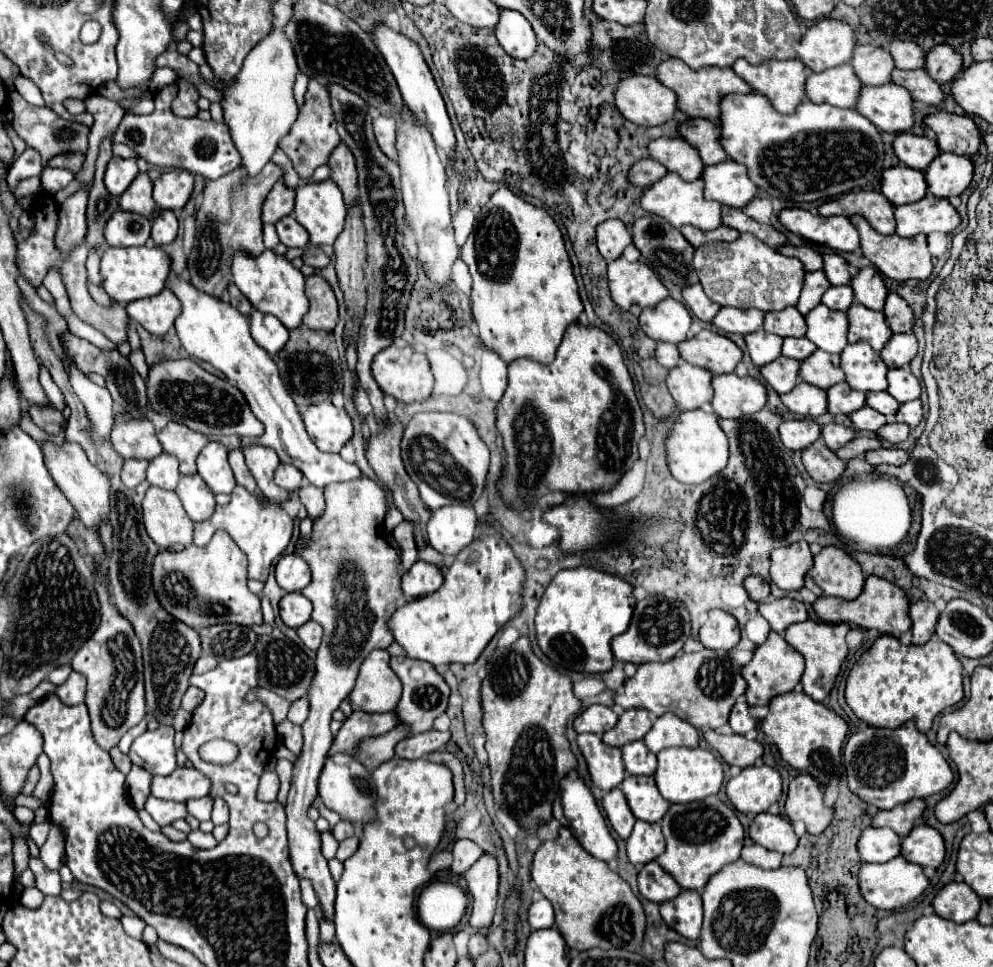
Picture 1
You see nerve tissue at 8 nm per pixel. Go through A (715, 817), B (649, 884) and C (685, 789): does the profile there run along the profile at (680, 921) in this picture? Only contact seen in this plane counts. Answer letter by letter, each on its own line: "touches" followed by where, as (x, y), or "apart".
A: touches (691, 890)
B: touches (672, 898)
C: apart

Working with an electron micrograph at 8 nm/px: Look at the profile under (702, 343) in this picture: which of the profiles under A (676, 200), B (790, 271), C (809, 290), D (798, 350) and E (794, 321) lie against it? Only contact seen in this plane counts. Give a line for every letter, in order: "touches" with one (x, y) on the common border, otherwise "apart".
A: apart
B: apart
C: apart
D: apart
E: apart

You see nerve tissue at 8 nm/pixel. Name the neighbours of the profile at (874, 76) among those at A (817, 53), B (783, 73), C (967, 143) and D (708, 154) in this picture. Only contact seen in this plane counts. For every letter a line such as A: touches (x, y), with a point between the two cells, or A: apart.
A: touches (852, 52)
B: apart
C: apart
D: apart

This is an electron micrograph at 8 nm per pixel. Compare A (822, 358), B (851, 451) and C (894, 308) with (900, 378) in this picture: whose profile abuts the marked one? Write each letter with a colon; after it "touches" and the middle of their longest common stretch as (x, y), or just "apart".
A: apart
B: apart
C: apart

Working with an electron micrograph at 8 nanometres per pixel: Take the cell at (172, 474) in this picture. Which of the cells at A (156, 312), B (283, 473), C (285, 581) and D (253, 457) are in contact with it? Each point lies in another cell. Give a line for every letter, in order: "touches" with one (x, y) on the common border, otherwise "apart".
A: apart
B: apart
C: apart
D: apart

